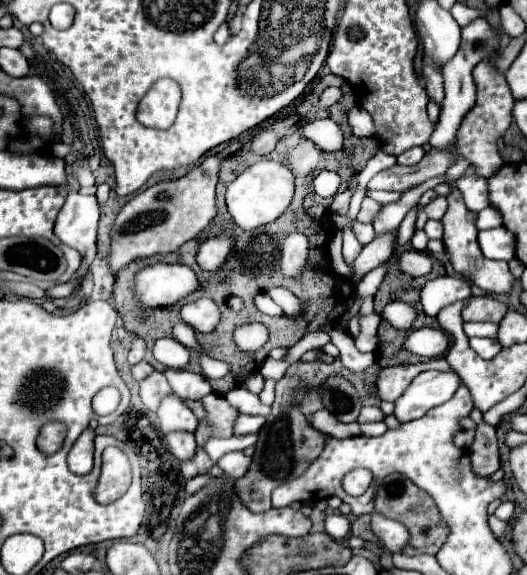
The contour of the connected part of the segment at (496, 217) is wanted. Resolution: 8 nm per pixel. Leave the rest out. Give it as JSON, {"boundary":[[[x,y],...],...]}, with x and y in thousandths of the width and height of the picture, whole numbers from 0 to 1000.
{"boundary":[[[926,358],[926,362],[918,362],[915,369],[907,369],[903,393],[907,400],[922,400],[922,397],[953,393],[953,372],[949,372],[941,362]]]}

